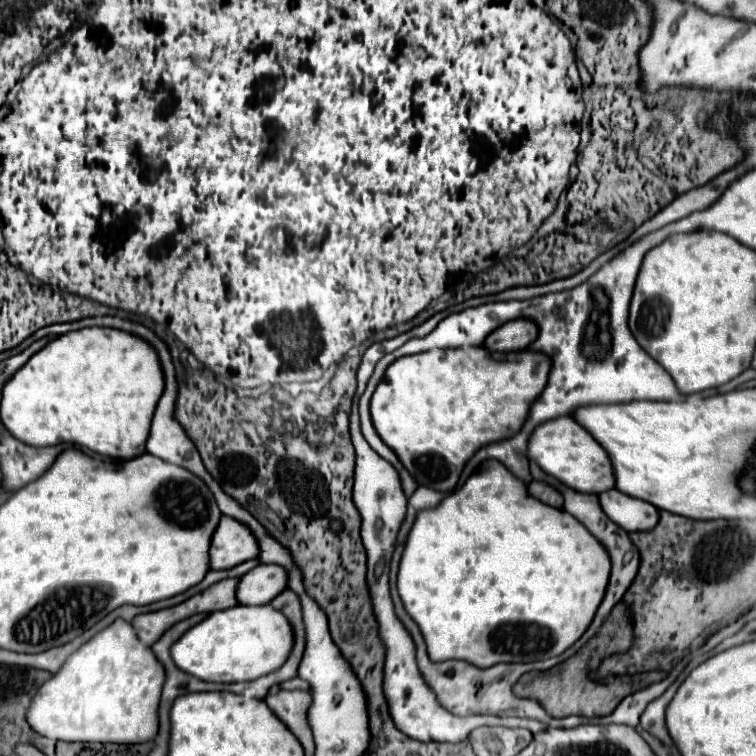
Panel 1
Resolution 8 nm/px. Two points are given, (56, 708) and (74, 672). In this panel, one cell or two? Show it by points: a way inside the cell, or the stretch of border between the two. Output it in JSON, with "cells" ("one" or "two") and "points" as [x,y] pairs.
{"cells":"one","points":[[60,690]]}

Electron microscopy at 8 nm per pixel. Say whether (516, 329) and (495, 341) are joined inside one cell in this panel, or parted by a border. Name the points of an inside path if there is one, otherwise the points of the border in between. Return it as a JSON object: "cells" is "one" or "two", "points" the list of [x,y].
{"cells":"one","points":[[504,335]]}

